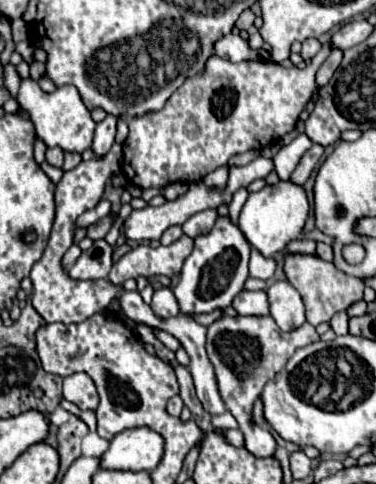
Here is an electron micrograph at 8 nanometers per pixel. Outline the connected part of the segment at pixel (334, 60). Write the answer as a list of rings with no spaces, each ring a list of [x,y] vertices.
[[[332,51],[330,57],[322,63],[322,67],[320,67],[318,73],[316,73],[316,85],[318,85],[318,87],[324,87],[324,85],[330,81],[330,77],[334,75],[334,71],[336,71],[338,65],[340,65],[340,59],[342,59],[342,51]]]

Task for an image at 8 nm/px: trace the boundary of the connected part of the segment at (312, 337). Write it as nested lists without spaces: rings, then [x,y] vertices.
[[[222,315],[218,321],[214,321],[208,327],[206,351],[208,351],[208,359],[216,369],[220,395],[226,407],[230,407],[230,413],[236,417],[240,431],[244,433],[244,439],[246,439],[246,449],[254,457],[266,459],[266,457],[274,457],[276,453],[276,441],[272,433],[266,429],[260,429],[250,421],[252,405],[260,397],[260,389],[286,365],[286,361],[294,355],[298,347],[306,347],[316,341],[320,341],[320,335],[310,323],[304,323],[300,329],[292,333],[280,333],[278,325],[272,321],[270,315],[268,317]]]

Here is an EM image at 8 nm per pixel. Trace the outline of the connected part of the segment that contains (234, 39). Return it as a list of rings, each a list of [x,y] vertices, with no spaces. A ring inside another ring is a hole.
[[[230,33],[228,37],[222,37],[216,43],[216,55],[224,57],[228,61],[234,61],[234,63],[240,63],[240,61],[274,61],[268,51],[252,49],[246,39],[242,39],[240,35],[234,35],[234,33]]]

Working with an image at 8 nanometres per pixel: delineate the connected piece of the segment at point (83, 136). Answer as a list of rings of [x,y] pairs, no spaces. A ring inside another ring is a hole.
[[[30,77],[24,79],[20,83],[16,101],[20,103],[22,109],[26,109],[34,121],[36,127],[36,135],[48,145],[48,147],[60,147],[62,151],[72,151],[72,153],[82,153],[92,145],[92,137],[94,137],[94,129],[96,123],[90,117],[90,111],[86,109],[86,105],[82,103],[80,95],[76,93],[74,87],[66,85],[56,89],[54,93],[44,93],[40,89],[40,85],[36,81],[32,81]]]

